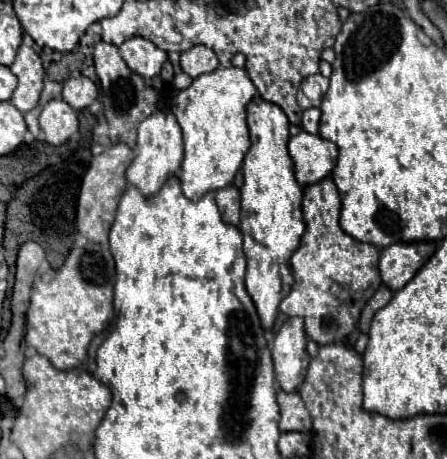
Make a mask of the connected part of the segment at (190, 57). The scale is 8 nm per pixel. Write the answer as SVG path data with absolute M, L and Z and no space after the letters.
M195 45L189 51L181 53L181 69L191 77L197 79L199 75L211 73L219 67L219 59L215 57L215 51L205 45Z

